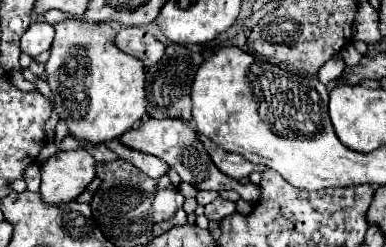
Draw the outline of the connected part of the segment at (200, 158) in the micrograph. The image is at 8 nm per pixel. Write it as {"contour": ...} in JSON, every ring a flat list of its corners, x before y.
{"contour":[[147,119,141,127,131,129,127,133,123,133,121,141,125,145,129,145,131,149,155,155,159,159,163,159,171,169,175,169,183,181,191,183,193,187,197,187,199,191,203,189,213,189,213,191,221,191,221,189,235,189,239,191,239,195,249,201,249,203,257,203,259,201,259,187,253,183,241,185,239,181,227,177,225,173,221,173,215,163,211,161,211,157,207,155,205,147,201,145,201,141,197,139,197,129,193,127,191,121,183,121,183,119]]}

